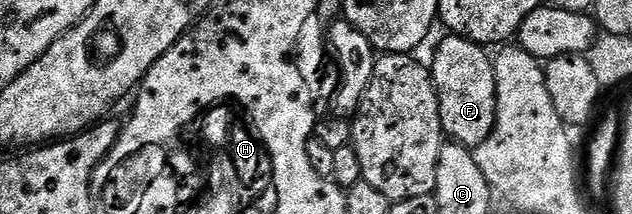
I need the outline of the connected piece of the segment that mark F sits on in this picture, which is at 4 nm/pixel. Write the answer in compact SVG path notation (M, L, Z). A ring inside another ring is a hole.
M447 35L436 47L435 58L429 61L429 68L437 91L444 134L452 142L474 151L489 139L495 126L497 79L492 54L475 41Z

